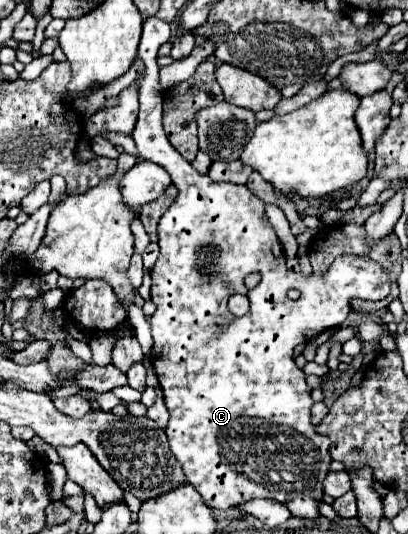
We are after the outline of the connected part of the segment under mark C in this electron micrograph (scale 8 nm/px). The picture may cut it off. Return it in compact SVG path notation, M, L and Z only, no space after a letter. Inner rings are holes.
M151 16L149 20L143 22L143 36L141 36L141 44L139 44L139 58L145 62L147 72L145 72L145 78L143 78L141 86L139 86L139 104L141 106L139 106L139 118L137 118L137 124L135 124L135 130L133 130L133 140L137 144L139 156L145 158L145 160L155 162L159 166L163 166L169 172L169 176L171 176L171 180L173 180L173 184L177 186L177 192L179 192L175 202L169 206L169 210L159 220L157 234L159 234L161 254L159 254L159 258L157 258L157 262L155 262L155 266L151 270L151 278L153 278L151 300L157 304L157 310L151 316L151 330L153 330L153 340L155 340L151 360L153 360L153 368L155 368L155 374L157 374L161 390L163 390L165 406L169 410L169 422L167 422L165 434L169 438L169 446L171 446L173 456L177 458L177 462L185 470L187 482L191 482L199 490L199 494L201 494L201 498L203 498L203 502L207 506L227 510L231 506L239 506L241 502L247 502L247 500L253 500L253 498L271 498L271 500L287 504L287 508L291 510L293 516L299 516L299 518L317 518L319 516L317 504L323 498L323 480L325 480L325 474L329 472L329 462L331 462L331 456L329 456L329 438L317 434L313 424L311 424L311 406L313 406L311 388L305 384L303 370L299 370L295 366L295 362L293 362L293 350L295 350L297 344L309 342L311 338L315 338L323 330L341 326L343 320L349 314L349 302L353 298L363 298L363 300L373 300L373 302L375 300L383 300L389 294L389 276L387 276L387 272L377 262L373 262L369 258L349 256L349 254L335 258L333 266L325 274L303 274L303 272L287 270L283 246L281 246L279 236L275 234L275 230L269 224L269 218L265 214L265 202L261 198L257 198L247 186L237 186L237 184L229 184L229 182L213 182L209 176L203 176L197 170L193 170L193 166L171 146L171 142L165 136L163 124L161 124L161 104L163 104L163 98L161 98L161 92L159 92L157 50L159 50L161 44L169 42L169 38L171 38L171 24L167 20ZM251 272L259 272L263 278L257 284L257 288L247 290L245 284L243 284L243 278L247 274L251 274ZM233 294L243 294L251 302L249 312L245 316L241 316L241 318L231 318L231 314L227 310L227 300Z

